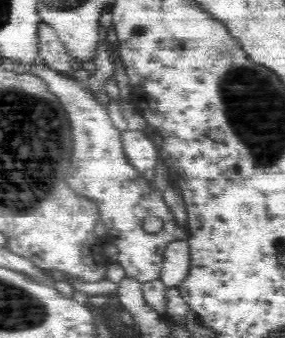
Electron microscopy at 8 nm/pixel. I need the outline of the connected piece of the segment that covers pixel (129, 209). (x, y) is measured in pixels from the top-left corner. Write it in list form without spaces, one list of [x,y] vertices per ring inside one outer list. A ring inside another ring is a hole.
[[[39,63],[30,71],[39,74],[50,85],[51,92],[57,95],[63,109],[66,111],[68,122],[72,131],[72,156],[67,170],[67,183],[71,184],[72,190],[92,199],[98,209],[98,219],[107,230],[105,234],[111,237],[111,245],[117,250],[118,263],[123,267],[127,276],[140,282],[154,280],[160,277],[162,255],[166,245],[174,239],[188,240],[191,237],[190,229],[185,225],[179,225],[175,221],[175,215],[171,213],[169,205],[163,200],[163,194],[155,186],[151,178],[145,178],[131,160],[125,155],[120,131],[112,124],[107,109],[94,102],[83,89],[83,85],[65,78],[64,75],[53,73],[48,67]],[[145,217],[160,217],[163,227],[157,233],[147,233],[143,229]]]

